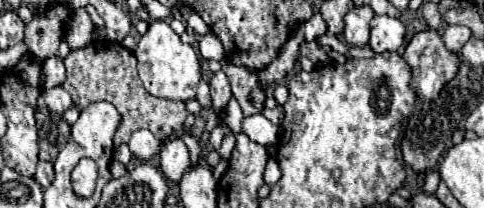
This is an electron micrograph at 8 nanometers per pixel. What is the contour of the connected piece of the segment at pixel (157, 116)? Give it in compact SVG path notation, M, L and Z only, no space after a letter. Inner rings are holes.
M97 41L87 47L72 50L65 59L66 79L63 89L71 93L73 101L85 109L97 101L109 101L117 107L121 115L120 125L114 135L114 147L127 144L131 133L137 129L149 129L157 139L167 139L175 131L179 131L185 123L187 109L185 103L153 97L145 91L139 75L137 75L137 59L131 51L127 51L121 43L115 41Z

